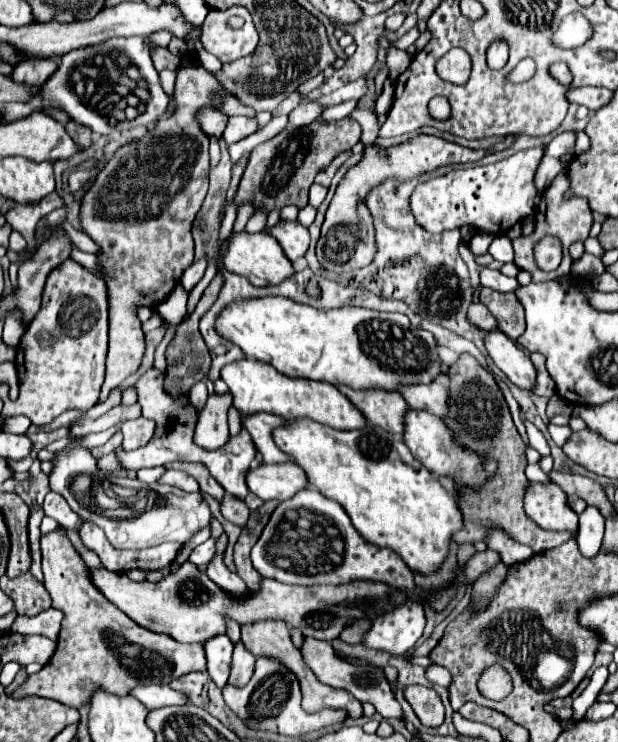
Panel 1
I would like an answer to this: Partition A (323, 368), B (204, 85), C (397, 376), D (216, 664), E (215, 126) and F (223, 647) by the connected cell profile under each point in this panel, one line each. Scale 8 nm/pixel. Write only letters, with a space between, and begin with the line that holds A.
A C
B
D F
E

